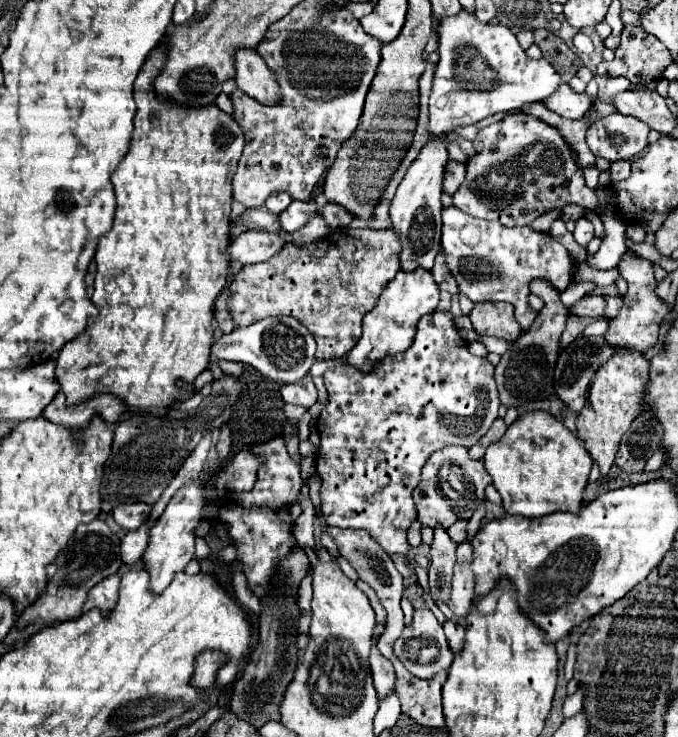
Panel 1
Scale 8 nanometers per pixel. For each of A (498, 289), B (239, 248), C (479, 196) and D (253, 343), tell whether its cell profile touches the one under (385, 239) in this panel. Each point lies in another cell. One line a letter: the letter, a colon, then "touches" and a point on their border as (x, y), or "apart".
A: apart
B: touches (267, 259)
C: apart
D: touches (292, 317)

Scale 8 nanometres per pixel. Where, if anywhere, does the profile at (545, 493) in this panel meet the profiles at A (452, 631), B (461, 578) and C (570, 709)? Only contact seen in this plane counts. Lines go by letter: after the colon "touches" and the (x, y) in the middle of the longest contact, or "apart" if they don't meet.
A: apart
B: apart
C: apart

